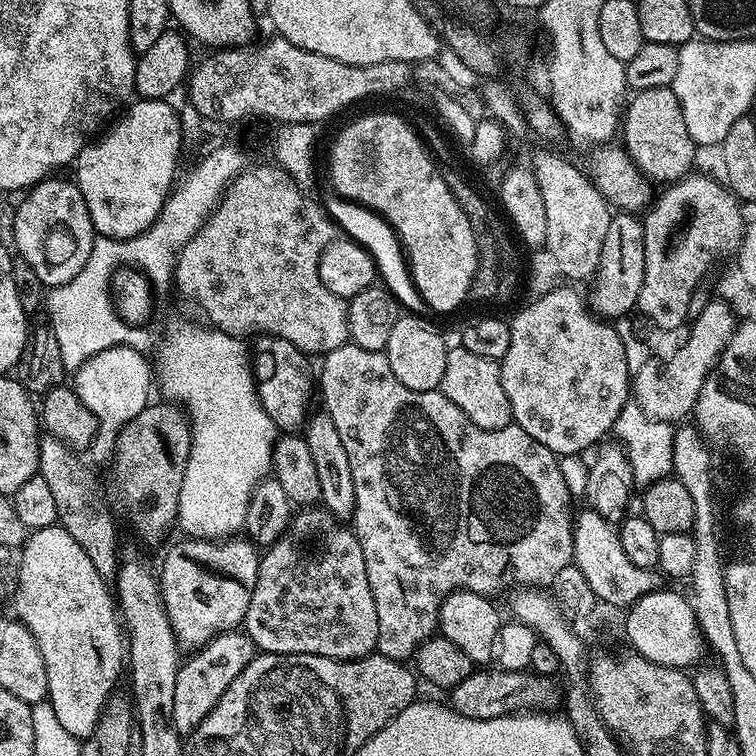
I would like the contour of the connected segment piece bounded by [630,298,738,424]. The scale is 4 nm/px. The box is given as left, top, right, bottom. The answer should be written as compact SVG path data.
M719 298L712 299L702 314L691 323L690 336L680 348L660 360L649 358L635 369L630 384L633 401L655 420L672 424L687 419L684 417L693 413L705 379L716 367L720 354L736 331L737 323L737 316L726 303Z

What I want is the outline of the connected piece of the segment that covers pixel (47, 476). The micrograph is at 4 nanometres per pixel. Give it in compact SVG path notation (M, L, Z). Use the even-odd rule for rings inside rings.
M43 435L39 444L38 474L48 483L57 504L59 525L66 529L78 546L86 551L98 574L106 581L115 581L119 568L118 538L114 520L106 508L93 472L60 439Z

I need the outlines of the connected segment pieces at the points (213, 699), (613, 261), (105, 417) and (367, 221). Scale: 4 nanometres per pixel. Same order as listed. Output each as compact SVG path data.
M243 631L224 632L191 653L181 663L174 686L174 718L172 725L182 734L190 734L214 710L216 703L226 694L230 682L242 674L244 667L257 655L258 649Z
M617 211L610 218L610 227L606 229L606 238L602 242L602 258L600 259L600 265L596 271L594 279L591 281L590 287L592 287L592 293L587 293L586 299L588 301L588 307L592 309L593 313L597 317L603 318L609 322L615 322L621 318L627 317L629 315L628 311L633 311L636 308L636 303L638 302L638 294L642 290L642 278L646 274L646 250L644 249L644 222L639 215L633 214L631 212Z
M128 345L122 347L110 347L101 354L96 354L82 365L75 369L73 373L74 382L72 389L78 394L83 403L98 418L99 429L95 434L95 438L100 440L100 444L104 444L104 458L110 462L113 454L116 452L117 435L124 428L126 422L132 421L144 410L149 402L150 396L150 372L152 376L152 366L150 366L141 349L132 348Z
M335 194L329 196L327 202L324 202L325 211L349 239L362 245L375 258L379 279L386 289L399 301L405 311L411 315L427 317L431 313L431 308L422 298L421 292L416 289L396 232L376 212L372 212L351 200L346 200L344 197Z

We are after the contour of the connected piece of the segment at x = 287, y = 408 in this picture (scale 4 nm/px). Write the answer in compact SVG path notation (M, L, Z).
M260 334L255 340L256 345L250 348L250 363L252 377L256 379L256 393L260 395L262 406L281 433L299 433L313 407L314 372L313 369L312 372L308 369L309 357L302 350L298 350L298 346L286 342L286 338Z

